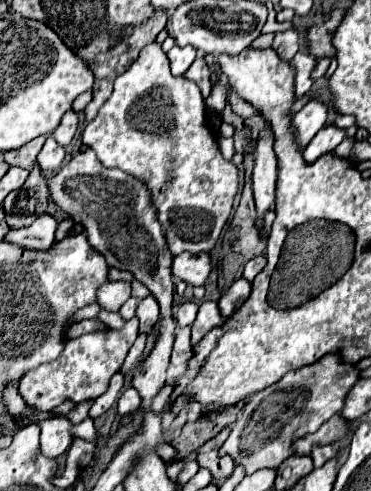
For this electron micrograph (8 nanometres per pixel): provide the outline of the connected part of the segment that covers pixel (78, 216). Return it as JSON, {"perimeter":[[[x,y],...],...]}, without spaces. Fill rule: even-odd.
{"perimeter":[[[92,149],[80,151],[70,163],[60,167],[58,173],[52,177],[48,175],[50,183],[50,195],[54,203],[68,213],[76,223],[84,227],[84,233],[98,249],[104,253],[110,267],[126,269],[136,275],[140,283],[144,283],[152,295],[160,303],[160,337],[156,347],[152,349],[150,357],[142,361],[138,369],[132,373],[132,385],[142,393],[142,411],[148,411],[154,397],[166,383],[166,367],[170,361],[172,345],[174,345],[174,329],[176,323],[170,319],[170,307],[172,307],[172,295],[174,295],[174,283],[172,283],[172,253],[166,249],[162,227],[156,219],[156,209],[150,207],[150,193],[146,185],[136,181],[136,189],[132,187],[132,179],[124,181],[122,177],[110,175],[110,169],[106,169],[96,153]]]}

